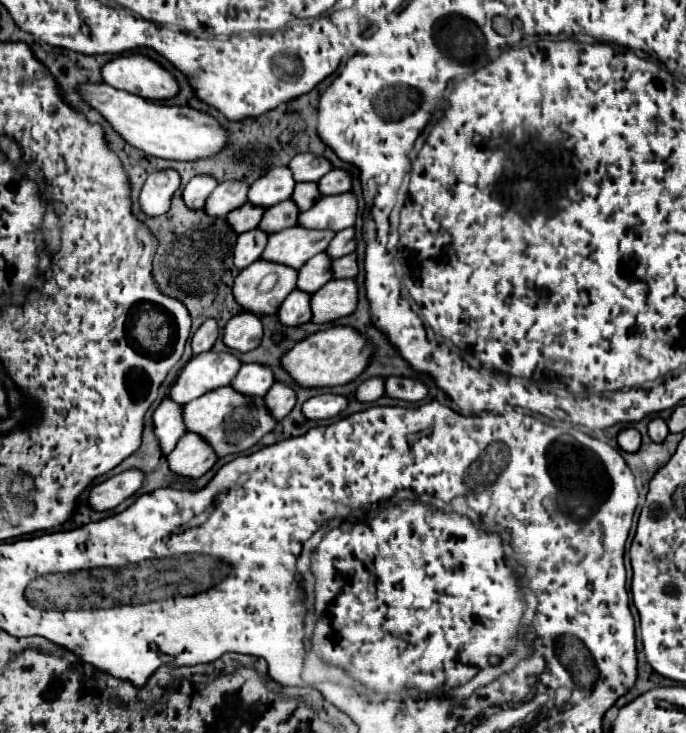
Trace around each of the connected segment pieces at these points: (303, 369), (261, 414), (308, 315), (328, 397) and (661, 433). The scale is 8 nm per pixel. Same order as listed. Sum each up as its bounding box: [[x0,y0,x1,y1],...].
[[282,325,372,387],[184,387,276,457],[280,289,312,325],[302,393,348,419],[648,417,670,443]]

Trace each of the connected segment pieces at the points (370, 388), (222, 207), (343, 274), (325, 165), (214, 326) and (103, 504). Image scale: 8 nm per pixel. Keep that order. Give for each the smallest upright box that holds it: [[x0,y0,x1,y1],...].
[[356,377,386,403],[204,179,250,217],[332,253,358,279],[290,153,332,181],[192,319,220,355],[88,471,142,511]]

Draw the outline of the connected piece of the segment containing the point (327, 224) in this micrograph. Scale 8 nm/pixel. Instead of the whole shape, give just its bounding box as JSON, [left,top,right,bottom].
[298,193,358,231]

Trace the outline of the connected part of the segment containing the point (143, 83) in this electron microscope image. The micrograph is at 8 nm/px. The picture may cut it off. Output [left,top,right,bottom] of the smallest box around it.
[102,53,180,101]

